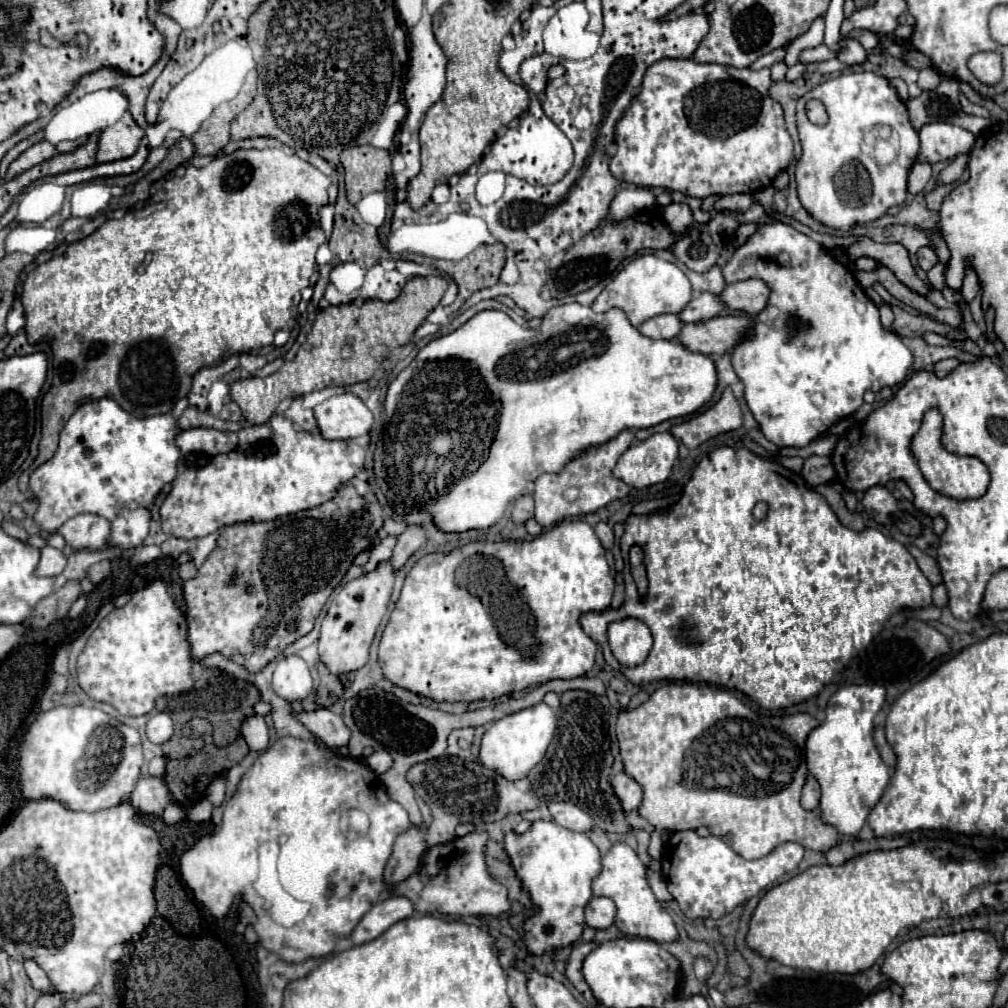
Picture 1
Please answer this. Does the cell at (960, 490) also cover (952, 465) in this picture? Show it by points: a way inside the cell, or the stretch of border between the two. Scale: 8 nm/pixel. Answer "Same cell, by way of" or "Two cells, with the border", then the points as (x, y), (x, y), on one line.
Same cell, by way of (959, 489)

